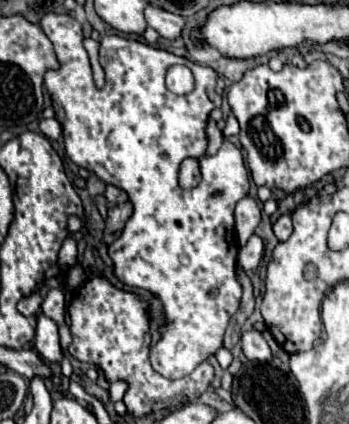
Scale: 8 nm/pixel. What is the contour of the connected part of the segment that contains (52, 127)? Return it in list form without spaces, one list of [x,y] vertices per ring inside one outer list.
[[[43,119],[39,123],[39,127],[41,127],[43,135],[49,139],[59,139],[59,135],[61,135],[61,125],[57,119]]]

